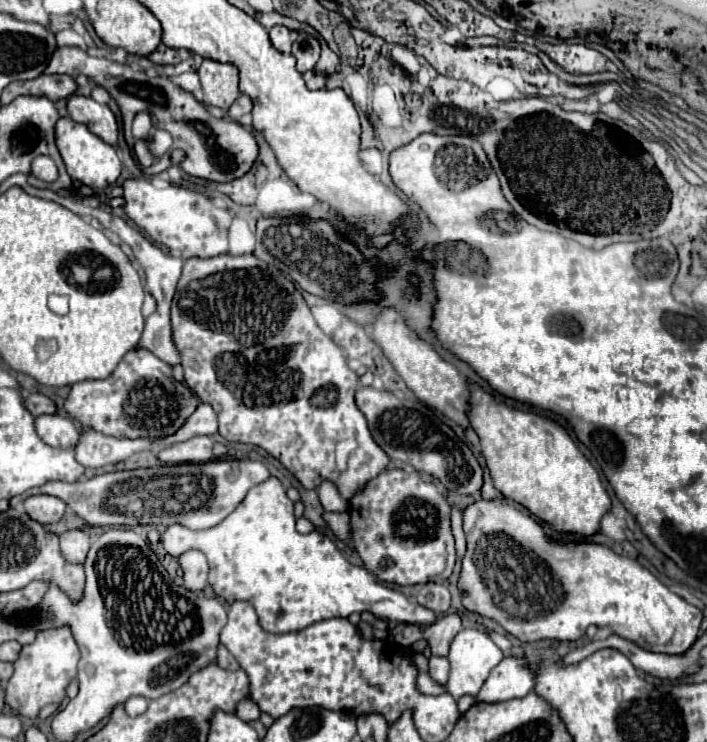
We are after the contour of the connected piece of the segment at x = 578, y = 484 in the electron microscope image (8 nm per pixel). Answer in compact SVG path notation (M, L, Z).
M471 386L473 406L469 406L471 428L481 440L483 458L495 488L521 506L537 520L547 522L559 534L593 536L599 532L603 514L611 510L597 470L579 452L571 436L555 422L531 412L499 404L479 386Z

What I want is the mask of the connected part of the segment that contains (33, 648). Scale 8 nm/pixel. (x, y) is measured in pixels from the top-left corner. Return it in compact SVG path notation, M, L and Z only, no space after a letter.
M45 630L39 632L33 644L21 648L19 658L15 660L15 672L5 686L5 702L23 718L35 720L39 710L47 704L59 704L65 698L67 684L77 676L79 650L73 642L69 630Z

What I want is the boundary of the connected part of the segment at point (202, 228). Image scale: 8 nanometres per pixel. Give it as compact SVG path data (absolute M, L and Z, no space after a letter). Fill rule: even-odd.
M145 178L125 180L121 188L125 198L125 214L139 228L143 228L153 242L169 248L171 252L181 254L183 260L213 258L227 252L227 234L233 222L233 214L229 210L215 206L205 194L177 184L155 188Z

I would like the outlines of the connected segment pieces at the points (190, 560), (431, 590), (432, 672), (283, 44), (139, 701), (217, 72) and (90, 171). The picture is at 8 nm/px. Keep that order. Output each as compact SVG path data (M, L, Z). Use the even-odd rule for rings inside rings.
M189 550L179 558L179 564L185 572L185 588L191 592L201 592L207 584L207 558L199 550Z
M435 582L423 584L421 590L417 592L415 600L421 606L425 606L425 608L437 612L437 614L445 614L449 610L449 606L451 606L451 594L449 594L449 590L443 584L435 584Z
M431 656L429 658L429 676L445 686L447 684L447 678L449 678L449 660L447 658L439 658L439 656Z
M273 26L269 30L271 34L271 44L283 52L283 54L291 54L291 38L289 38L289 30L285 26Z
M129 698L129 702L125 702L125 712L129 716L139 716L147 710L147 706L149 706L149 702L145 698Z
M203 60L197 70L201 78L203 104L227 110L239 96L239 70L233 64Z
M69 116L59 118L59 122L55 124L55 140L57 140L57 148L61 152L61 158L65 162L67 174L73 180L79 180L81 184L85 184L93 190L105 190L107 186L115 184L115 180L119 178L121 160L117 156L117 148L103 142L85 124L79 124L79 122L71 120Z

